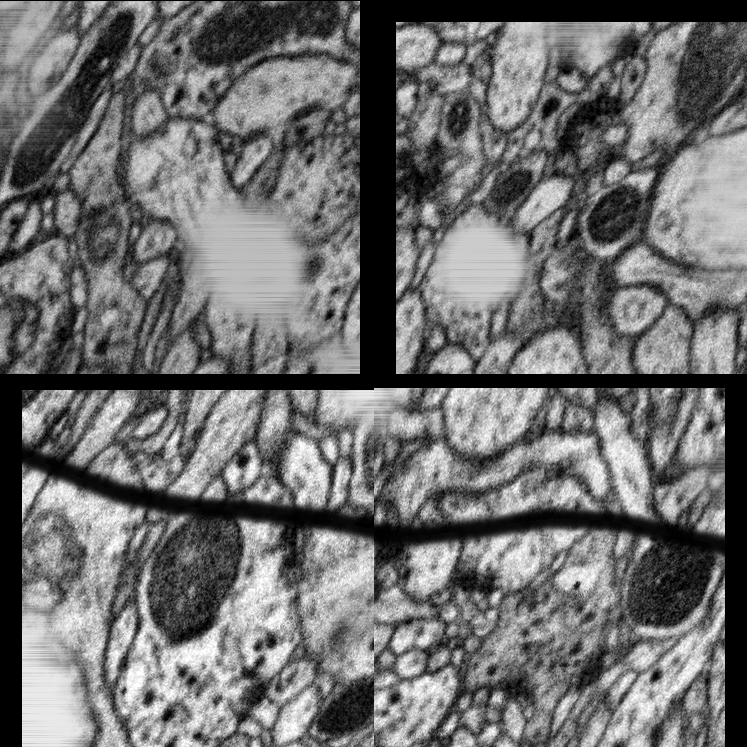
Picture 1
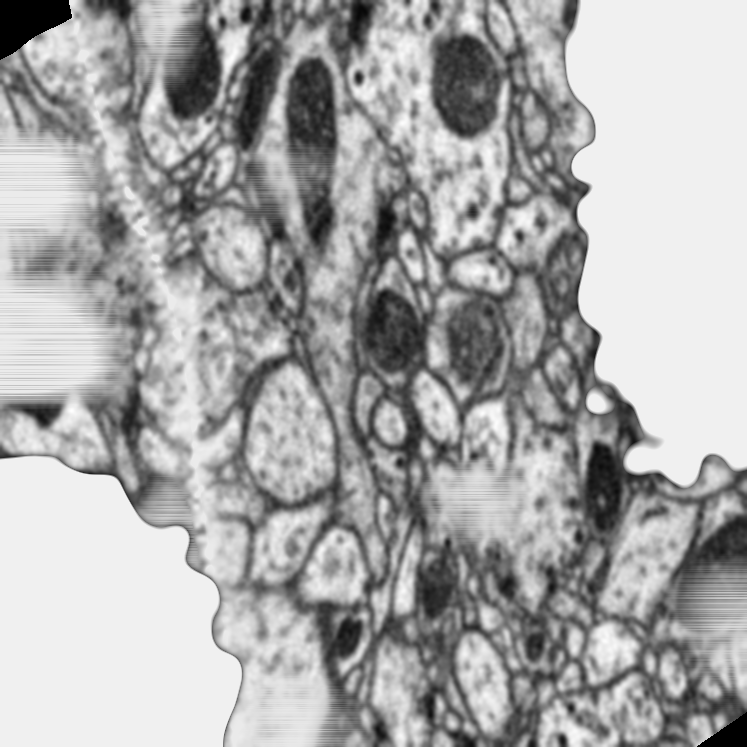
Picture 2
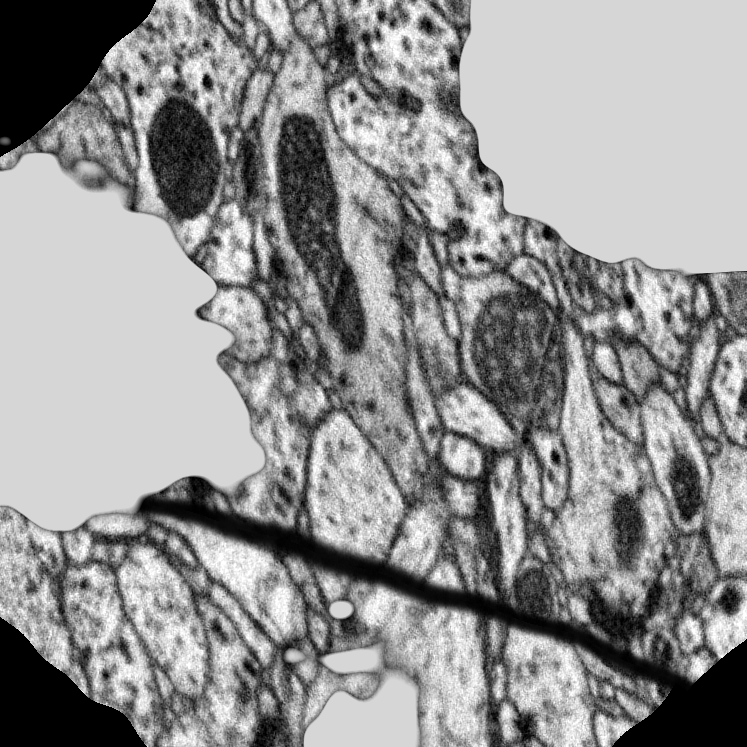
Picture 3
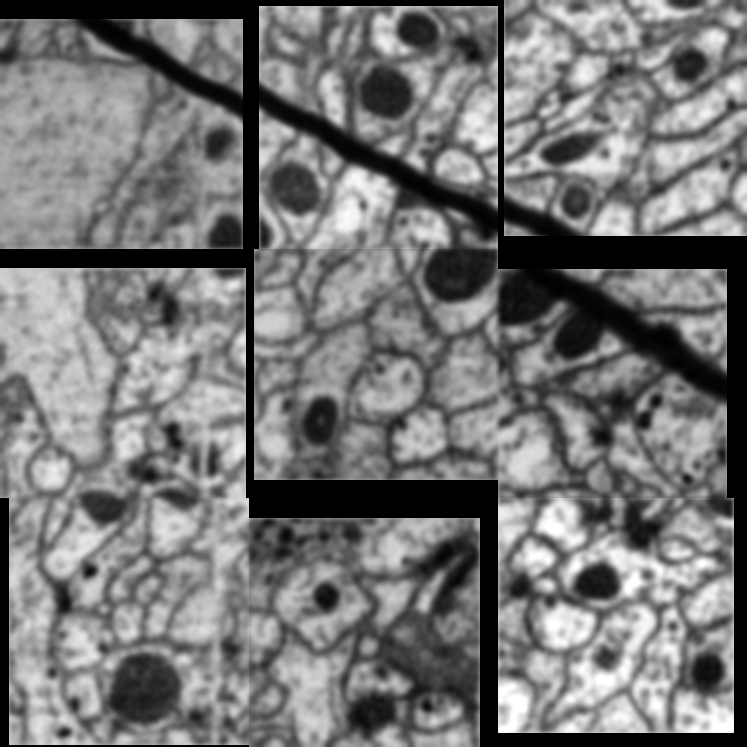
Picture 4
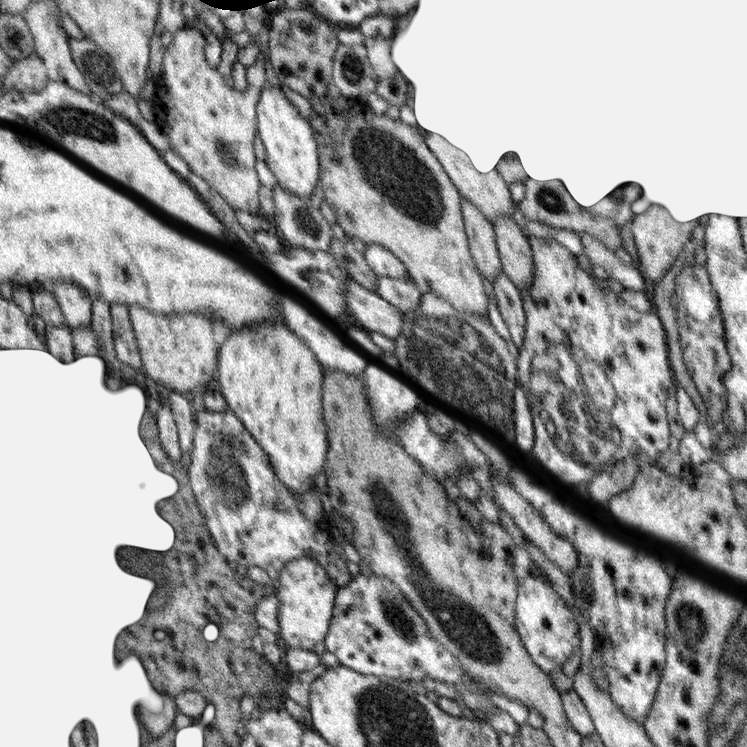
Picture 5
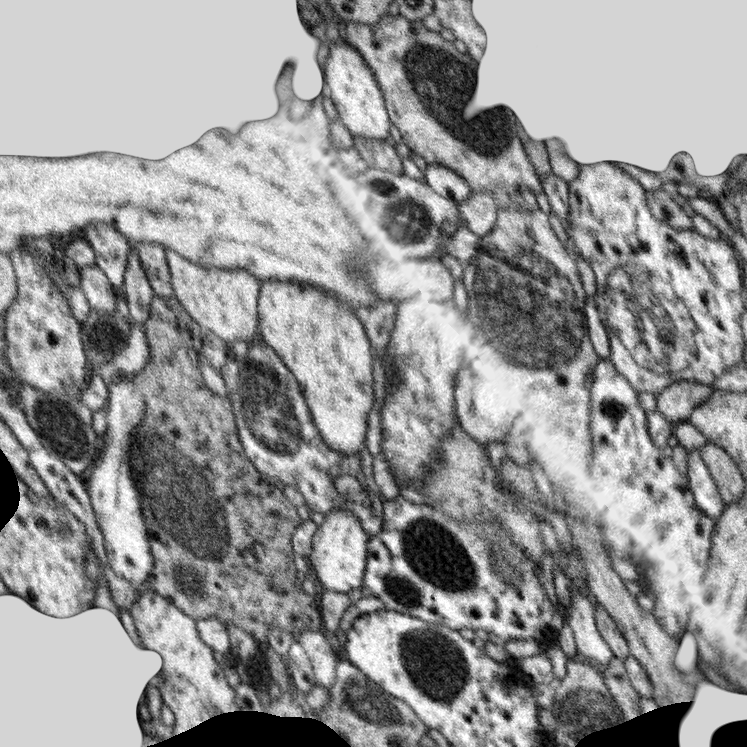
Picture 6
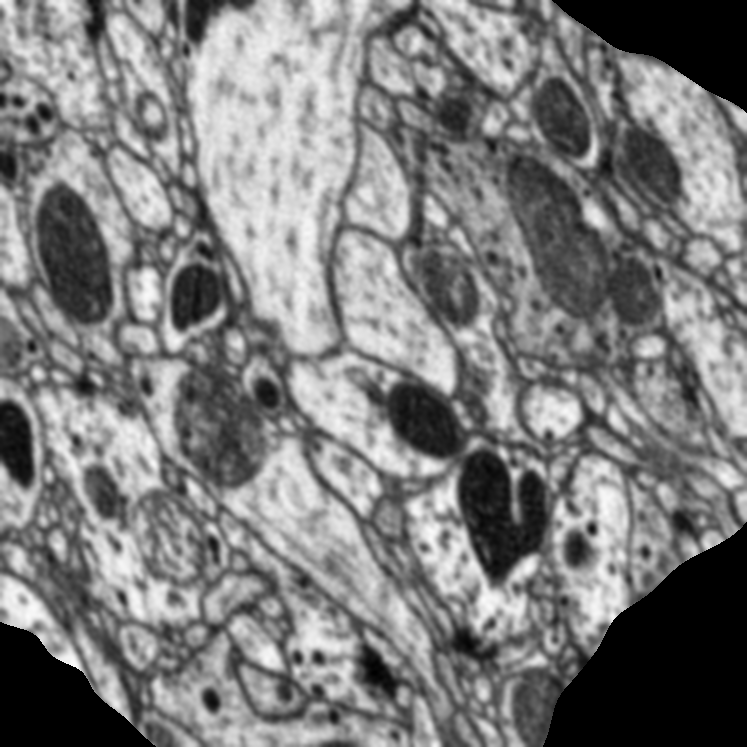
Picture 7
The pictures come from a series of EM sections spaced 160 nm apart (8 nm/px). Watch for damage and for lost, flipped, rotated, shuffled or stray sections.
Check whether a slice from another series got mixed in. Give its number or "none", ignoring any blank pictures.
4

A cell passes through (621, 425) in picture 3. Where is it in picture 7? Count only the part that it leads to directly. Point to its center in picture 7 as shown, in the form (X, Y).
(55, 320)

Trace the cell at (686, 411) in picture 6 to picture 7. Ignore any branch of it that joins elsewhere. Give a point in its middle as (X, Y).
(233, 592)

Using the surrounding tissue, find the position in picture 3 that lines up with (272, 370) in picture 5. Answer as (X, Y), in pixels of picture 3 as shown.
(359, 511)

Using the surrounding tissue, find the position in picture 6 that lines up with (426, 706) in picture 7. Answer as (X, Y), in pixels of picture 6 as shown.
(643, 610)

